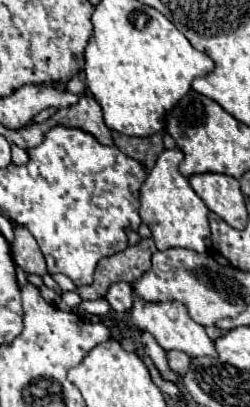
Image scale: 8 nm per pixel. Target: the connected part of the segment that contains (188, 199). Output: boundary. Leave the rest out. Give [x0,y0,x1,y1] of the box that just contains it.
[140,147,210,253]

